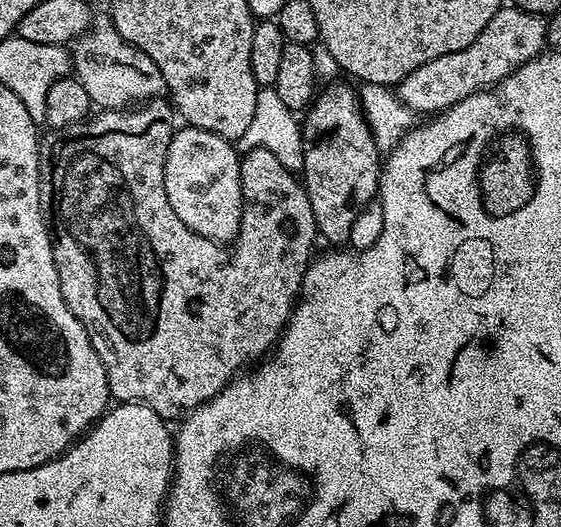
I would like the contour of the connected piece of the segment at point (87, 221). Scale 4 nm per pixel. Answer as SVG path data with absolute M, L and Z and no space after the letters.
M155 99L139 104L137 107L104 109L95 112L86 120L79 121L77 125L47 132L47 137L45 134L40 141L38 162L42 176L40 187L42 216L46 218L50 230L52 255L60 279L60 291L72 315L76 315L76 319L80 319L80 323L85 327L92 347L96 347L96 355L100 355L100 363L104 363L111 398L118 403L135 401L141 405L147 405L152 407L152 411L156 411L156 415L164 419L171 419L170 417L181 419L196 407L203 405L205 401L211 401L247 366L263 358L282 336L282 331L286 328L286 323L302 292L302 280L306 274L306 268L315 256L314 237L316 241L319 231L316 227L316 219L312 215L312 203L308 203L305 185L294 171L284 167L276 156L264 149L248 150L241 154L242 226L236 240L229 248L212 239L204 239L204 235L196 235L196 231L180 223L176 211L172 211L168 203L164 185L165 160L168 159L168 147L172 134L170 113L172 117L172 105L166 99Z

